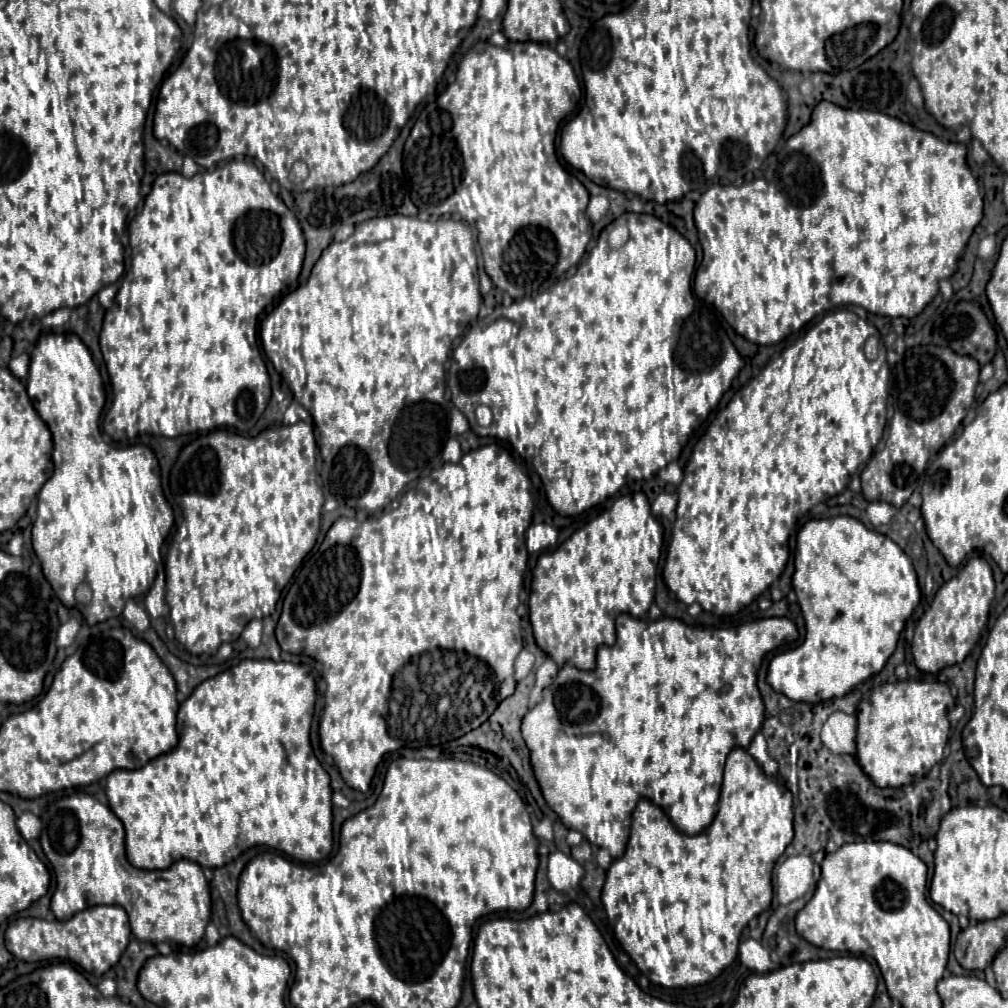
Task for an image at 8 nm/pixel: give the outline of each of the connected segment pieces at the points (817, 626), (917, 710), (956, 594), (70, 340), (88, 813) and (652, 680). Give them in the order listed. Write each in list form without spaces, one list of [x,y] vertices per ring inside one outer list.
[[[847,515],[811,519],[799,529],[793,589],[805,617],[807,635],[801,645],[777,653],[769,661],[767,683],[789,699],[807,703],[843,697],[857,683],[879,673],[895,651],[905,621],[911,617],[921,597],[913,563],[903,549],[887,535],[867,529],[861,521]]]
[[[895,681],[883,683],[873,689],[871,697],[861,701],[857,707],[857,763],[865,771],[865,775],[877,787],[901,787],[915,783],[925,777],[933,765],[943,761],[945,745],[949,739],[949,711],[955,707],[955,699],[949,691],[947,683],[941,681]]]
[[[971,557],[953,579],[941,585],[941,589],[931,601],[931,607],[919,619],[911,645],[915,665],[925,673],[937,673],[947,665],[961,663],[975,647],[983,627],[987,625],[987,615],[993,597],[995,581],[991,565],[983,557]]]
[[[43,333],[37,343],[35,343],[35,349],[31,353],[31,359],[29,359],[29,371],[27,371],[27,377],[25,377],[25,389],[27,389],[27,395],[33,403],[33,407],[37,409],[37,413],[41,415],[41,419],[49,425],[51,433],[53,433],[53,463],[55,463],[55,471],[53,471],[53,477],[41,487],[39,491],[39,517],[35,519],[33,523],[33,549],[41,561],[41,567],[43,567],[43,573],[47,577],[47,581],[51,583],[53,591],[57,593],[57,597],[67,605],[67,607],[73,607],[75,605],[75,589],[79,583],[89,583],[91,589],[93,589],[93,597],[89,601],[89,605],[85,607],[83,611],[83,617],[87,619],[89,625],[95,625],[95,623],[101,623],[109,617],[119,617],[121,611],[123,611],[123,605],[127,599],[133,599],[137,595],[141,595],[143,591],[147,591],[153,581],[155,581],[155,575],[157,575],[157,563],[161,559],[161,547],[165,543],[165,537],[169,535],[169,529],[173,525],[173,511],[169,507],[169,503],[165,501],[163,497],[163,491],[161,491],[161,483],[159,483],[159,465],[157,465],[157,459],[153,455],[153,451],[147,447],[147,445],[130,445],[126,447],[113,446],[113,444],[103,440],[101,431],[99,431],[99,415],[101,415],[101,409],[105,405],[105,395],[103,395],[103,387],[101,387],[101,375],[99,375],[99,369],[95,367],[93,359],[91,359],[91,353],[89,349],[85,347],[85,343],[75,335],[75,333]]]
[[[77,791],[65,797],[55,797],[47,809],[41,815],[41,835],[39,843],[55,871],[57,887],[51,897],[51,911],[57,919],[69,919],[73,913],[93,907],[93,905],[119,905],[127,911],[129,923],[133,929],[133,935],[141,941],[149,943],[161,943],[161,941],[173,941],[179,945],[193,947],[199,943],[205,935],[205,927],[211,915],[211,895],[209,895],[209,883],[203,875],[203,869],[187,859],[175,861],[169,869],[137,869],[133,867],[125,857],[125,829],[121,821],[115,817],[115,813],[99,803],[95,797]]]
[[[621,613],[617,617],[617,643],[613,647],[607,647],[607,645],[597,647],[595,669],[581,671],[569,663],[563,665],[559,669],[557,677],[553,679],[553,683],[543,689],[543,699],[535,707],[531,707],[521,721],[521,733],[527,743],[527,749],[531,753],[531,765],[533,765],[537,783],[541,787],[541,793],[543,793],[547,805],[559,815],[561,823],[567,829],[579,831],[589,843],[607,849],[611,853],[611,857],[615,857],[615,859],[625,853],[625,845],[629,839],[629,827],[631,827],[631,813],[641,797],[655,801],[669,815],[673,825],[689,835],[697,835],[699,831],[709,827],[709,823],[713,821],[713,817],[717,813],[717,801],[719,801],[721,777],[723,777],[723,765],[725,765],[727,753],[735,747],[747,747],[763,723],[765,705],[763,705],[759,689],[757,689],[757,669],[761,667],[761,661],[769,651],[775,651],[783,645],[791,645],[793,641],[797,641],[797,637],[799,637],[797,627],[787,617],[765,617],[765,619],[749,621],[749,623],[737,625],[737,627],[719,629],[719,627],[687,625],[673,617],[645,621],[645,619],[633,617],[629,613]]]

